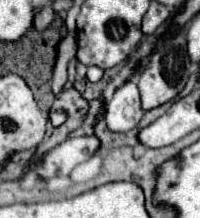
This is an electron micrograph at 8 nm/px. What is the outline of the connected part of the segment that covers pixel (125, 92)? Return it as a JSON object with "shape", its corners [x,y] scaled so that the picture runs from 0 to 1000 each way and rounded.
{"shape":[[[620,376],[530,495],[530,578],[550,606],[640,606],[690,578],[720,505],[700,495],[700,431],[670,376]]]}

